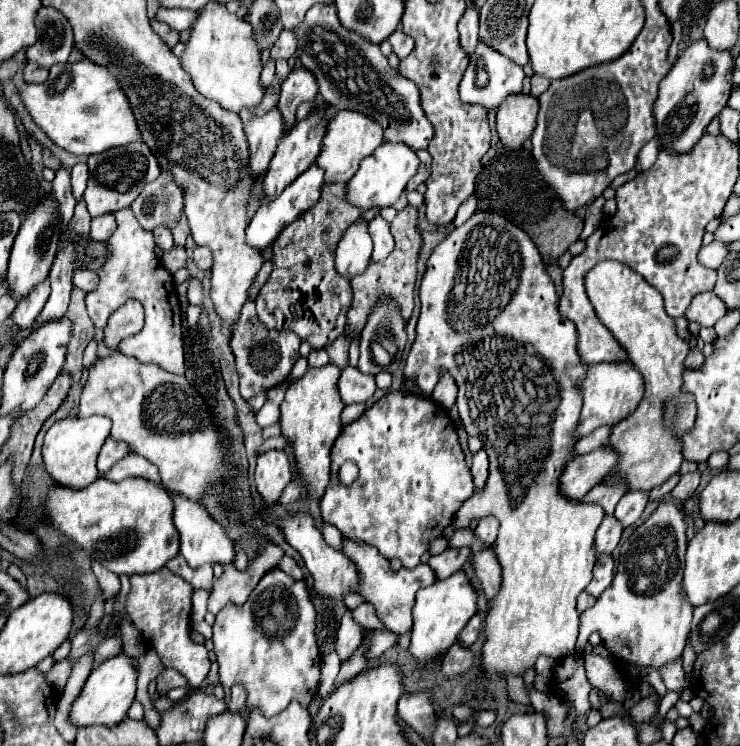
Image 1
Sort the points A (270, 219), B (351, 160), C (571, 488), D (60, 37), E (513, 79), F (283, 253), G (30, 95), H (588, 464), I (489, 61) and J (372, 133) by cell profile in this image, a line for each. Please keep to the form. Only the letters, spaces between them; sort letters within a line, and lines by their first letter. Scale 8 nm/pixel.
A
B J
C H
D
E I
F
G

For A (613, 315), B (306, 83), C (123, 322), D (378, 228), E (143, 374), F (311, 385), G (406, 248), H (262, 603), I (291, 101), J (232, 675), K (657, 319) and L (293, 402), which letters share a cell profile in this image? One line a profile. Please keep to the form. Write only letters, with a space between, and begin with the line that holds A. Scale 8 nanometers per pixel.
A K
B I
C
D
E
F L
G
H J

